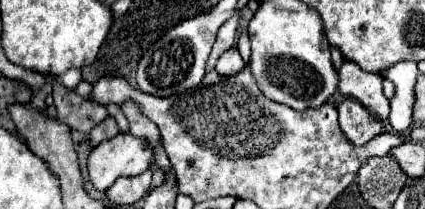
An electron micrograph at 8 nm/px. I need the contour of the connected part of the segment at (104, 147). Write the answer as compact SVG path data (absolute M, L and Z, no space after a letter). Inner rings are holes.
M130 132L100 142L88 156L88 178L92 186L106 192L116 178L138 176L150 168L152 150L146 140Z

